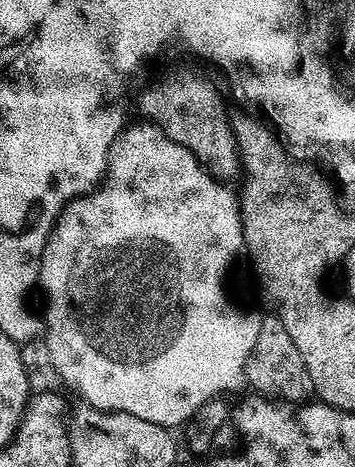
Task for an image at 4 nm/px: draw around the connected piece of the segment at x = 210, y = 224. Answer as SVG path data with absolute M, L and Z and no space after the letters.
M140 122L134 127L126 126L119 137L114 139L109 149L109 165L103 184L96 191L71 200L61 211L53 234L45 243L39 272L39 284L49 298L49 308L43 311L43 340L50 349L62 384L66 388L74 387L85 398L84 402L88 406L96 407L98 411L122 411L160 427L177 429L180 423L180 427L188 424L196 410L208 399L224 396L227 393L224 391L237 391L243 387L247 357L251 357L251 349L255 349L262 316L236 307L225 288L225 274L245 246L238 196L233 196L222 180L214 179L183 145L162 135L156 123Z

